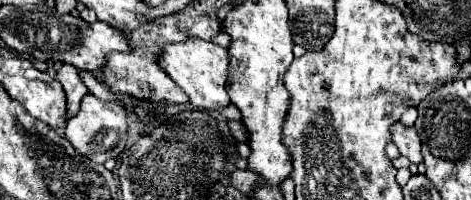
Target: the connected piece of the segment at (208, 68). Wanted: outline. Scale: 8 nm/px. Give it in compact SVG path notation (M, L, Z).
M189 38L179 44L169 44L159 56L163 70L175 80L175 84L189 96L193 108L201 110L221 110L231 106L227 96L227 78L229 78L229 50L201 38Z

